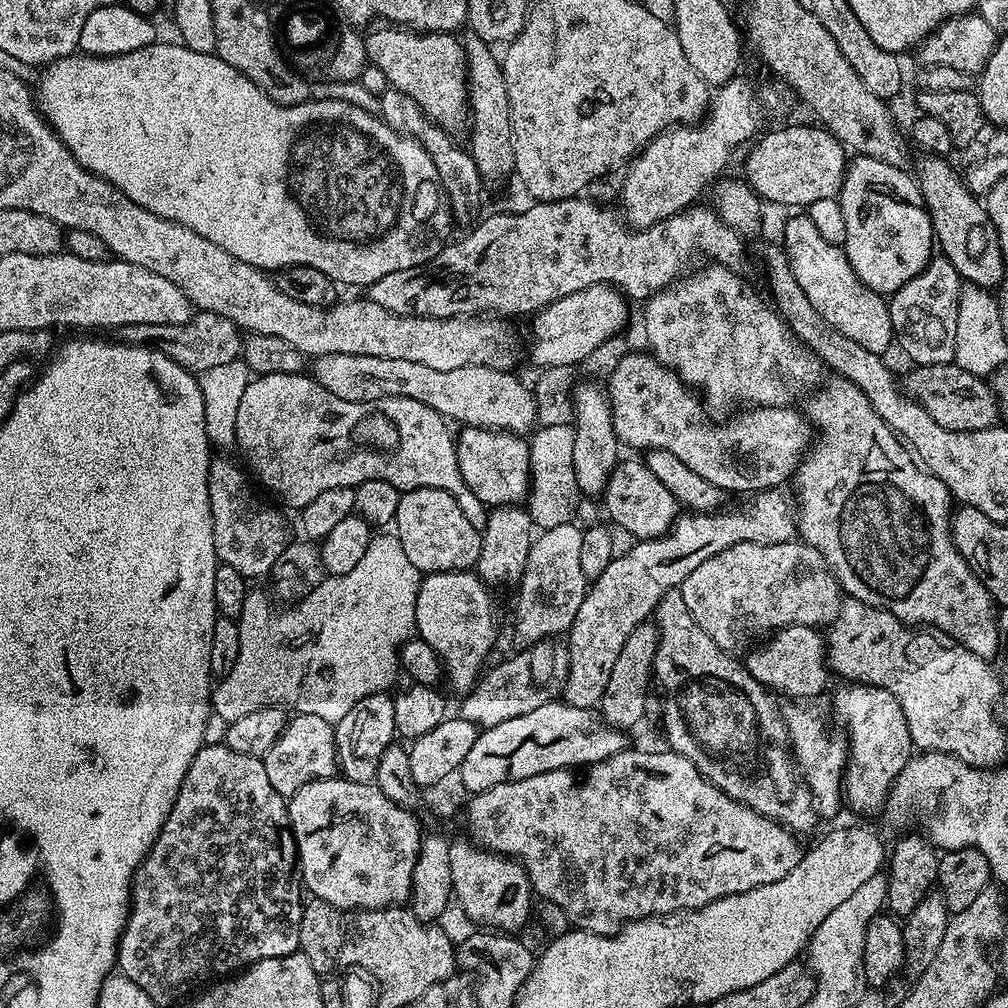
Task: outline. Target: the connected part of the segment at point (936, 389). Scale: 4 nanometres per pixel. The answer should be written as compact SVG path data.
M956 363L921 364L911 369L908 377L903 377L902 388L907 395L924 407L926 414L938 422L938 426L946 426L946 430L973 432L983 428L991 428L997 423L1000 407L996 404L996 395L987 379L970 374L970 370L962 370Z

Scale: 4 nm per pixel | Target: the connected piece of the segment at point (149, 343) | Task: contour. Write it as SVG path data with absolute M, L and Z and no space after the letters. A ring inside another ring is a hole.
M197 311L185 324L131 324L128 326L128 344L154 348L188 372L199 374L237 359L242 352L242 332L230 318L222 318L222 314Z

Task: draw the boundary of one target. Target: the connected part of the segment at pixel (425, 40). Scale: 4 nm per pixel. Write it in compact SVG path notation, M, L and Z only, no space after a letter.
M380 26L364 36L364 45L368 63L378 66L386 74L389 85L402 94L410 94L414 102L426 113L435 124L440 124L447 132L455 133L456 128L465 127L468 115L468 59L464 56L464 46L450 32L418 32L403 26Z

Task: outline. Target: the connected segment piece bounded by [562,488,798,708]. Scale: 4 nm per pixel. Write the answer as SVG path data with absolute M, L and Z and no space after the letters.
M765 488L763 492L757 492L749 499L752 501L749 502L748 508L724 506L713 511L685 511L677 515L672 527L661 536L654 536L649 540L636 540L633 548L628 548L625 552L623 549L613 556L610 566L606 566L606 570L602 570L602 574L598 574L598 578L589 583L588 590L582 598L582 606L578 606L578 614L566 633L568 675L565 676L562 685L563 703L583 708L596 708L599 705L606 690L606 681L610 679L610 670L614 667L614 661L618 659L618 653L622 650L622 642L626 642L630 630L647 621L655 613L656 603L661 597L667 592L679 589L680 583L688 577L690 570L694 570L694 566L700 566L706 558L734 544L781 544L793 539L798 532L797 509L794 507L793 497L785 492L780 488Z

